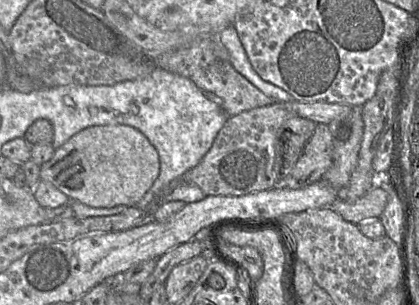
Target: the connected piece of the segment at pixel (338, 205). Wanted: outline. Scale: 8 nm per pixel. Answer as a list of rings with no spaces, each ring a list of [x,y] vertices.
[[[373,187],[354,202],[346,202],[337,198],[331,208],[346,221],[359,225],[362,222],[379,218],[386,207],[387,200],[386,191],[380,187]]]

